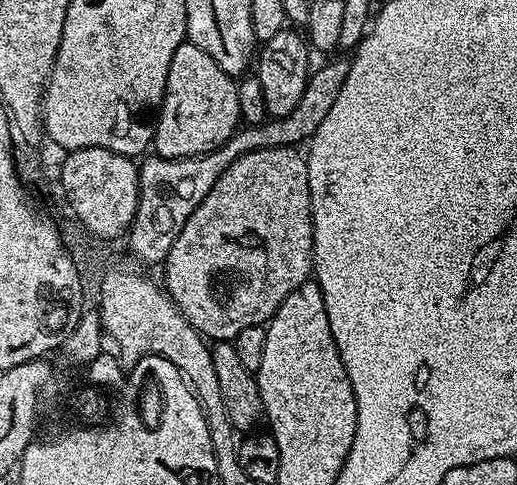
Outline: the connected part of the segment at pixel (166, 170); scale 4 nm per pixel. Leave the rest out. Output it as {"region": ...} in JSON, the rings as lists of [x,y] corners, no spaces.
{"region":[[[348,58],[333,59],[318,71],[316,68],[309,76],[309,86],[303,97],[299,97],[299,105],[291,109],[286,119],[270,118],[263,123],[242,126],[226,143],[202,155],[182,159],[142,158],[137,168],[137,208],[133,224],[127,232],[130,253],[141,263],[164,264],[171,245],[175,245],[175,237],[179,237],[183,225],[187,225],[191,213],[199,209],[203,197],[215,189],[215,181],[223,177],[225,170],[236,159],[259,149],[297,147],[312,139],[319,125],[323,125],[331,105],[335,105],[335,97],[339,97],[343,81],[347,81],[349,64]]]}

